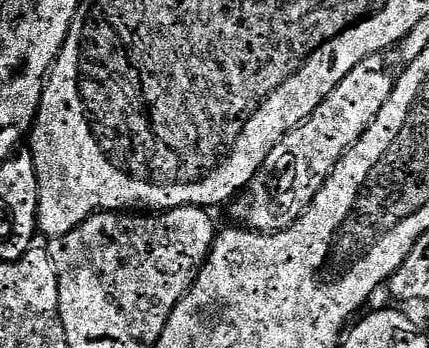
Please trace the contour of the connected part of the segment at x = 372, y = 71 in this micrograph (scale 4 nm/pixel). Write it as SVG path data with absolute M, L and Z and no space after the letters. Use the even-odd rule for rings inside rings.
M374 54L357 64L302 125L290 130L274 146L254 180L234 199L235 218L239 221L236 223L260 234L276 234L306 212L345 151L366 132L392 94L395 74L385 67L384 60L382 55ZM289 165L292 176L284 180L283 188L277 192L277 174L285 173Z

